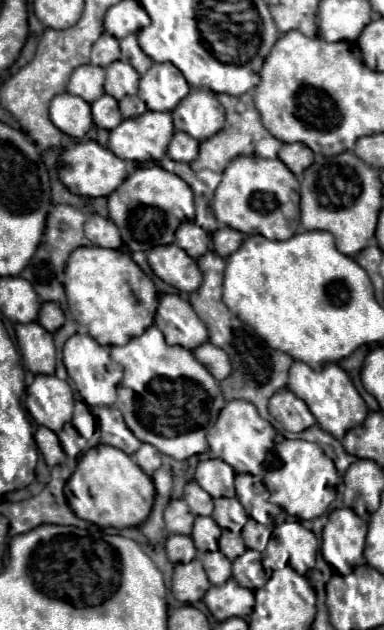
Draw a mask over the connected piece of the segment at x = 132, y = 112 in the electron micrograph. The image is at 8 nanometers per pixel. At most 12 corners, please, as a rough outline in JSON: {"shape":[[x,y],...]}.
{"shape":[[136,96],[120,100],[120,112],[124,118],[134,118],[144,110]]}

